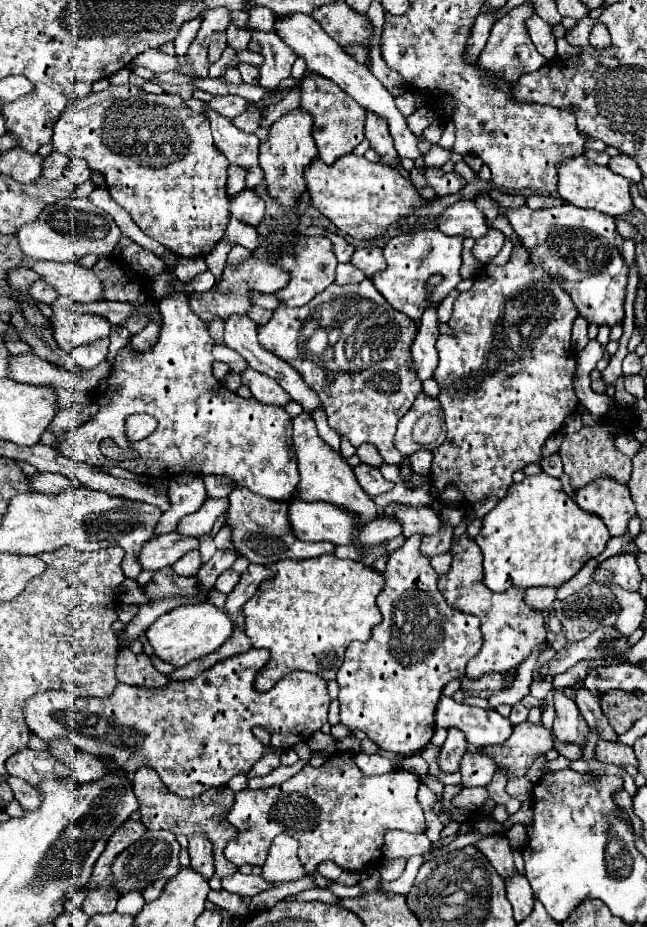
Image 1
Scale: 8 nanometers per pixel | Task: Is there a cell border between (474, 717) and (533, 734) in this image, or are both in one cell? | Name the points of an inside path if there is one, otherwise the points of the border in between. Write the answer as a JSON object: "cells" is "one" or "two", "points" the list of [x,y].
{"cells":"two","points":[[480,749],[491,746],[502,746],[510,738],[510,735],[512,735],[513,726]]}

